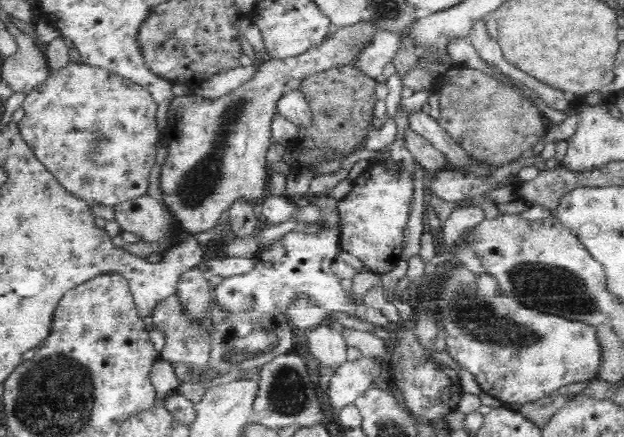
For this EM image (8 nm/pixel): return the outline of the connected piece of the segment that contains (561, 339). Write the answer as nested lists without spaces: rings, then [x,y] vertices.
[[[451,258],[447,266],[447,270],[443,271],[442,274],[437,277],[438,280],[441,279],[441,281],[438,281],[439,283],[436,287],[438,296],[433,299],[437,309],[437,316],[439,317],[439,321],[441,321],[441,326],[446,330],[446,334],[448,335],[446,337],[446,351],[461,369],[469,371],[469,373],[472,373],[476,377],[482,391],[500,400],[504,404],[525,404],[547,397],[553,392],[557,392],[559,387],[563,387],[563,385],[587,382],[597,377],[602,359],[604,358],[604,351],[602,351],[602,345],[598,338],[597,325],[589,325],[581,321],[565,319],[558,315],[546,315],[537,310],[529,309],[525,304],[521,304],[521,302],[501,294],[501,292],[499,292],[499,286],[497,286],[497,280],[490,277],[487,273],[483,273],[483,275],[474,275],[462,266],[461,262],[454,261]]]

